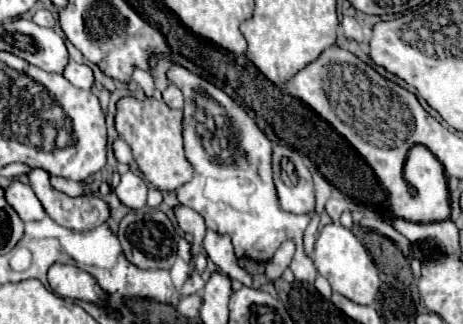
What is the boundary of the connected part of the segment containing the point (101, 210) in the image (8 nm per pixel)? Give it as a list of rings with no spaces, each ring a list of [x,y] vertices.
[[[33,168],[27,176],[45,212],[57,224],[75,232],[85,232],[85,230],[97,228],[109,218],[109,206],[99,196],[71,198],[67,194],[61,194],[51,188],[49,174],[41,168]]]

